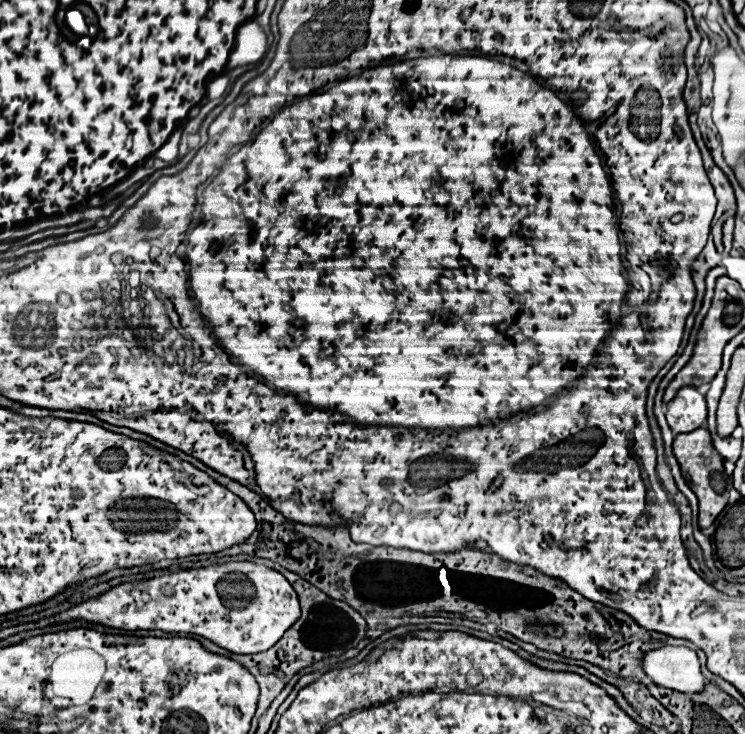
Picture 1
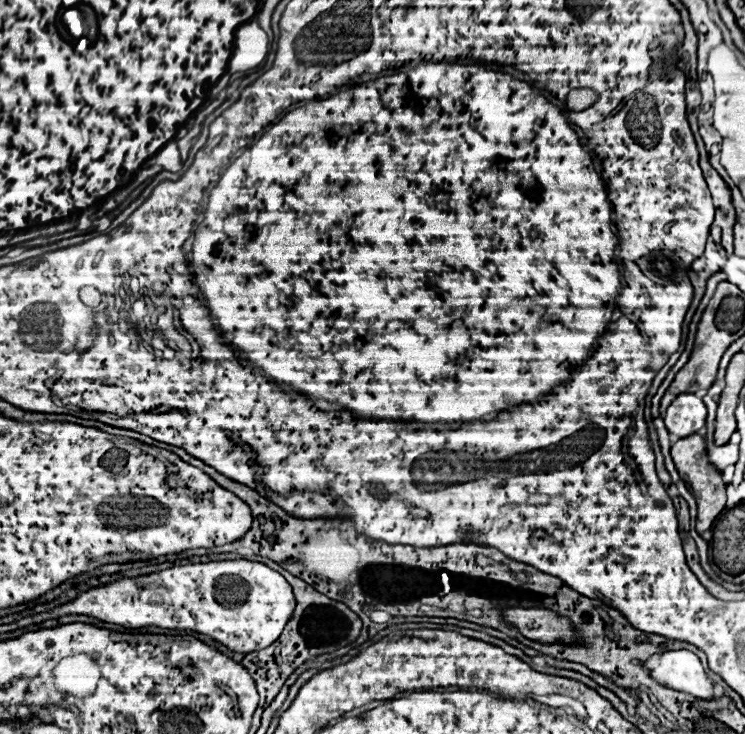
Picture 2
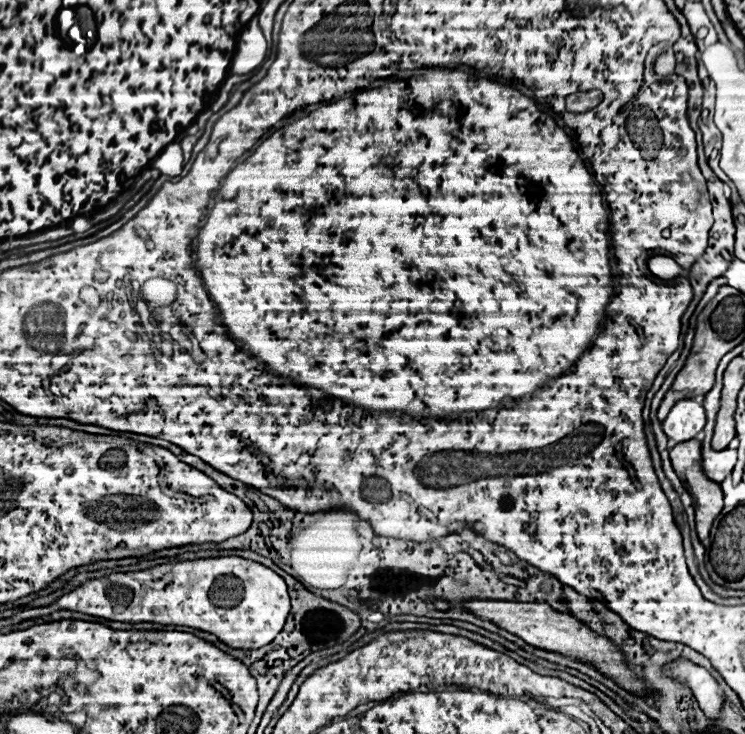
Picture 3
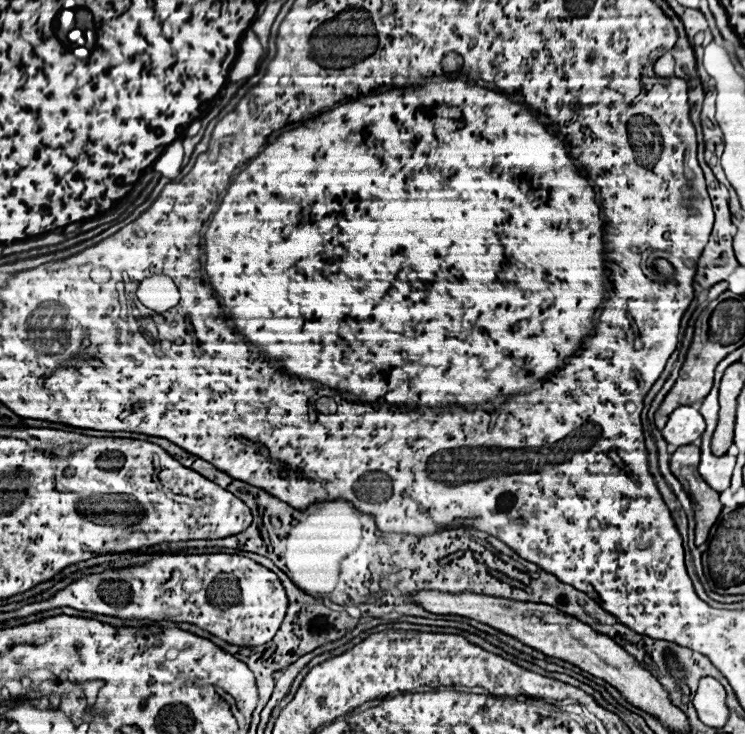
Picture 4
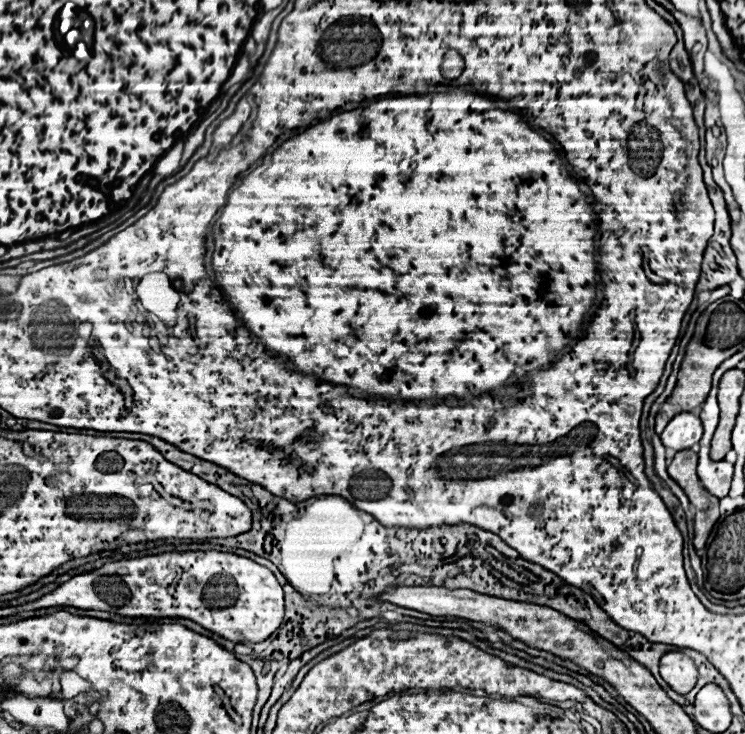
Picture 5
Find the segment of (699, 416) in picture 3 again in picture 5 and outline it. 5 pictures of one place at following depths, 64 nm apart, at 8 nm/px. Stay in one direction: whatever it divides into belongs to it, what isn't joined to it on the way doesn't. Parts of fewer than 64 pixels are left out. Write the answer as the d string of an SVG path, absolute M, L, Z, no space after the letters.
M680 412L668 422L660 438L666 448L676 452L680 448L692 448L702 438L702 420L694 412Z

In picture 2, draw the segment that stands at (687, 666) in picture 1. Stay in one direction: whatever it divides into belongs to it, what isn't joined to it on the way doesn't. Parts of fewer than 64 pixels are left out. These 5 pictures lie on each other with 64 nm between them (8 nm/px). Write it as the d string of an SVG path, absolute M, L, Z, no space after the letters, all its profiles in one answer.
M668 650L658 656L650 668L652 678L678 692L688 692L698 698L712 698L714 684L706 676L698 656L690 650Z

